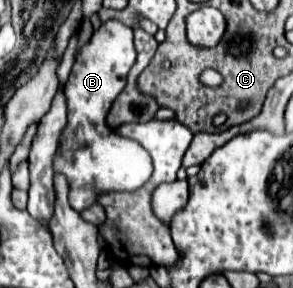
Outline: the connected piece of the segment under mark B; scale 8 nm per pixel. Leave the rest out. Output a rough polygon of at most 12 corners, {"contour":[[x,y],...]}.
{"contour":[[105,21],[65,83],[55,171],[77,211],[149,181],[149,153],[105,117],[135,63]]}

